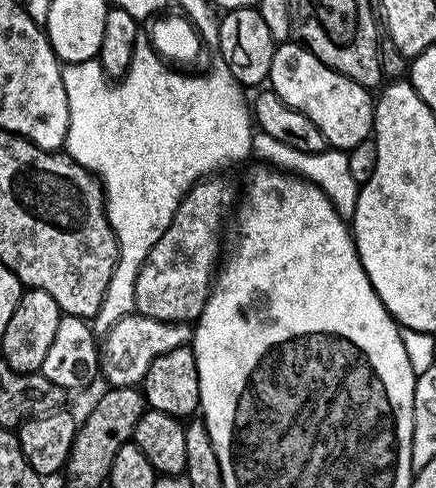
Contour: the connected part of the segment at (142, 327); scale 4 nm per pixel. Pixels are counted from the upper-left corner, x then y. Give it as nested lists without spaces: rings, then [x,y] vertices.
[[[138,313],[125,316],[117,325],[113,325],[102,336],[99,365],[102,378],[113,387],[133,387],[142,384],[145,373],[149,373],[149,365],[161,353],[169,353],[169,349],[188,346],[193,339],[191,323],[170,323],[157,321]]]

